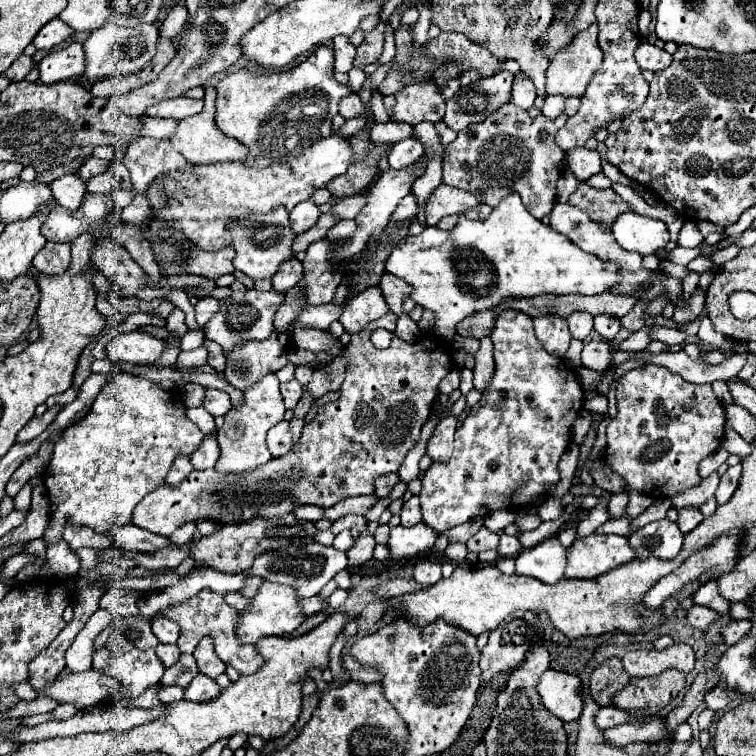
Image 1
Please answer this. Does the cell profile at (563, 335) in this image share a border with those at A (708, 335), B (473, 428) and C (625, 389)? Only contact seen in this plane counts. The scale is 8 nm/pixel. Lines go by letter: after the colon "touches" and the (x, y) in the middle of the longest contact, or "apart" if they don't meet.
A: apart
B: touches (540, 342)
C: apart

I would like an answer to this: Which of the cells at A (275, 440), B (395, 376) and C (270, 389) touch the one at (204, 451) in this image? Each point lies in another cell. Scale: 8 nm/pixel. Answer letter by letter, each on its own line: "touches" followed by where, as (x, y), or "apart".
A: apart
B: touches (204, 469)
C: touches (219, 452)

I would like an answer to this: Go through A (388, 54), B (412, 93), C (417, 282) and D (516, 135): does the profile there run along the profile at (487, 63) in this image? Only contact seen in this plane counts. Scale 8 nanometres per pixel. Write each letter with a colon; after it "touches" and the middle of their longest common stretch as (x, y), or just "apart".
A: touches (394, 45)
B: touches (434, 84)
C: apart
D: apart

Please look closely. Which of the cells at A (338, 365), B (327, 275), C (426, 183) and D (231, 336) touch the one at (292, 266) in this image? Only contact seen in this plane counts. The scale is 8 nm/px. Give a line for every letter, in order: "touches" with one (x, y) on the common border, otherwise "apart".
A: apart
B: touches (302, 270)
C: apart
D: touches (277, 290)

